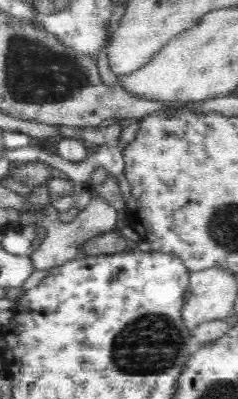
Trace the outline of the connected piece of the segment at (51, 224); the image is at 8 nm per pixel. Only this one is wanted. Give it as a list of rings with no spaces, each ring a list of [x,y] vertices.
[[[95,196],[79,212],[79,215],[75,217],[74,221],[71,221],[71,223],[62,223],[57,221],[60,216],[59,212],[51,205],[48,205],[45,217],[40,221],[41,225],[46,229],[45,238],[41,241],[39,247],[29,255],[33,266],[35,266],[35,270],[49,270],[77,258],[79,253],[78,249],[81,244],[93,236],[98,236],[99,234],[113,230],[117,226],[117,212],[107,200],[101,198],[101,196]]]

